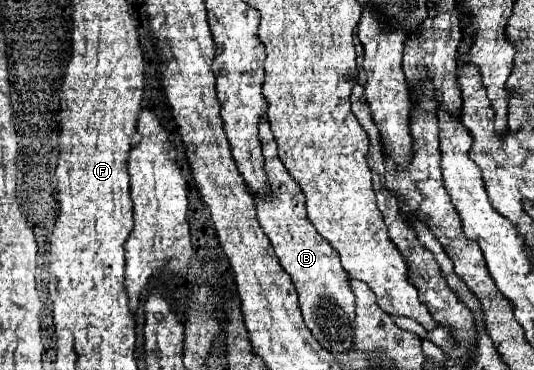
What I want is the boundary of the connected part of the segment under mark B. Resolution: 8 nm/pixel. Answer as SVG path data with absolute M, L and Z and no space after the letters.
M263 119L259 125L259 139L265 155L265 171L273 189L273 199L255 197L257 217L275 247L283 269L291 275L293 285L299 293L299 307L305 324L313 336L327 351L345 353L353 343L353 321L355 321L355 295L349 289L349 273L339 261L339 253L317 233L313 223L305 215L305 195L289 171L277 157L277 143L269 129L269 121Z

